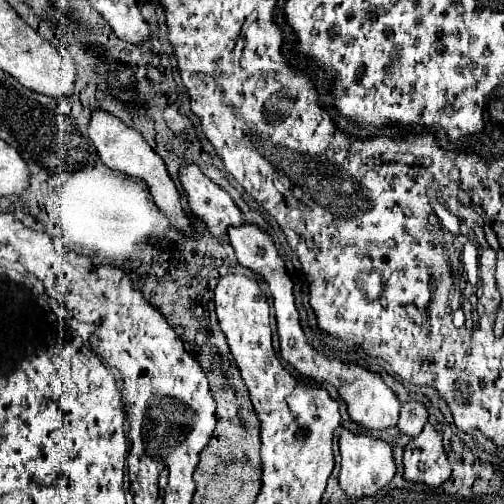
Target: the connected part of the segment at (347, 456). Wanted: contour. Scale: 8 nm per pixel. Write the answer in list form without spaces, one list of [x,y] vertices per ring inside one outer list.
[[[343,430],[341,438],[339,438],[339,448],[341,448],[339,484],[349,498],[373,496],[377,490],[387,486],[391,482],[391,478],[395,476],[397,468],[395,468],[395,458],[393,458],[389,442],[367,436],[367,434],[353,434],[349,430]]]

